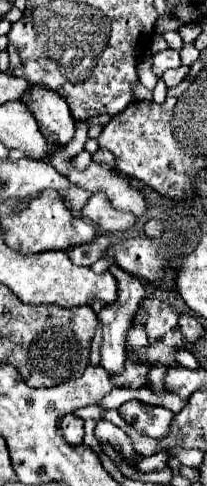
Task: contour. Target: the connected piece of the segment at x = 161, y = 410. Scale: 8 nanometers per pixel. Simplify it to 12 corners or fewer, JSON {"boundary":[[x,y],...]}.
{"boundary":[[127,401],[119,415],[139,433],[161,439],[173,411]]}

